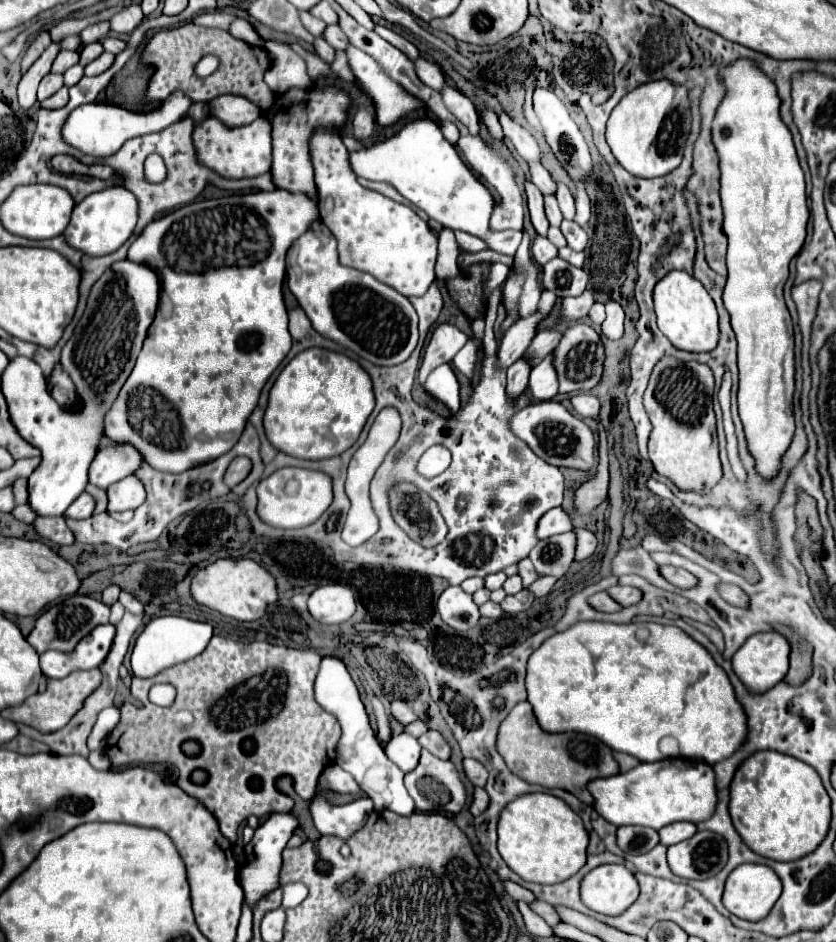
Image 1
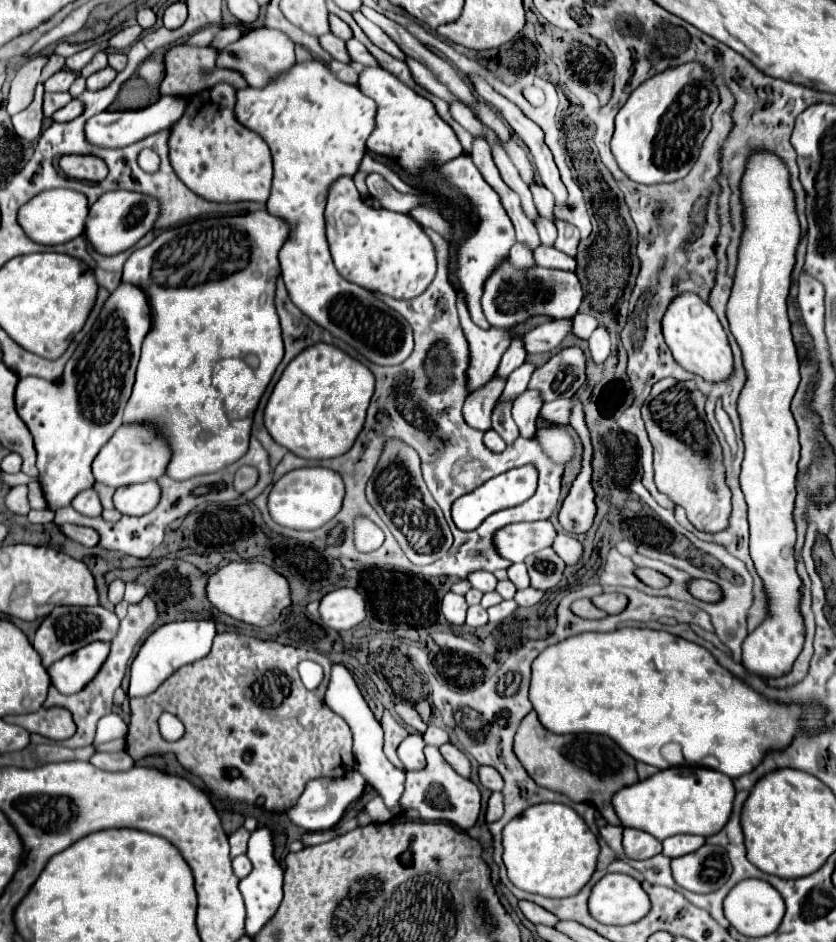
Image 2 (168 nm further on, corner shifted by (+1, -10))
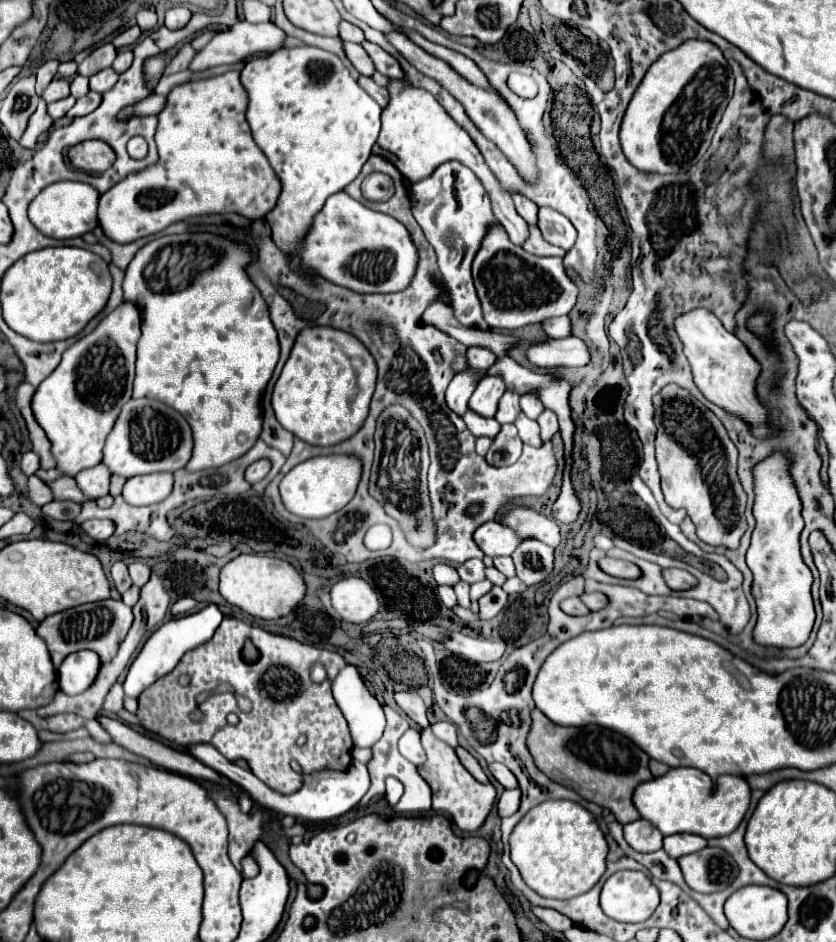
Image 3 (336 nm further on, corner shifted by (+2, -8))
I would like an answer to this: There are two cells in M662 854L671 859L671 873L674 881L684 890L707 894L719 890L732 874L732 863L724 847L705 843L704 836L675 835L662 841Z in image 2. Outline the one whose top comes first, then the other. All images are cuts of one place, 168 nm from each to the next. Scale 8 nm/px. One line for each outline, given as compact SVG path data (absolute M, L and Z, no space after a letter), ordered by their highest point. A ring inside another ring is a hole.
M679 834L666 838L666 840L662 841L662 844L663 849L661 853L664 856L685 856L695 850L699 850L705 844L705 837Z
M709 843L691 854L672 856L671 859L671 873L676 884L697 894L719 890L732 871L727 850Z

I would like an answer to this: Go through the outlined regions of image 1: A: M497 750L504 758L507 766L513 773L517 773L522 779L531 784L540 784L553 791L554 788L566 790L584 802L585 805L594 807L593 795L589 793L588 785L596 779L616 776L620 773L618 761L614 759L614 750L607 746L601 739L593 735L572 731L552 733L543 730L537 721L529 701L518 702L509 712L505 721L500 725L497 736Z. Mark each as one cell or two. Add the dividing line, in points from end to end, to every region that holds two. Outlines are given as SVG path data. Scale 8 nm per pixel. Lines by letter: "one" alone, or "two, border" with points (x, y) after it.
A: one

